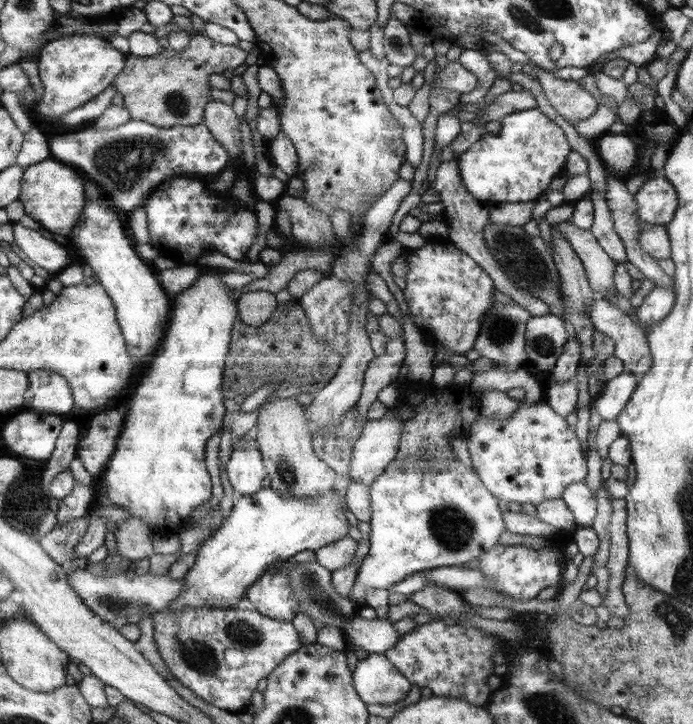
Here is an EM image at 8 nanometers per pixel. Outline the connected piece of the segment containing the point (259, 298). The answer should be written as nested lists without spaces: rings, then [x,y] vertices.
[[[265,291],[246,292],[237,300],[239,316],[250,327],[260,327],[269,322],[278,306],[275,294]]]

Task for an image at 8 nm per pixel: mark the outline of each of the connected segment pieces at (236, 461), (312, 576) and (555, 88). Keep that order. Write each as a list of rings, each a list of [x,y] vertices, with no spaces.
[[[257,442],[236,443],[226,464],[226,476],[240,496],[250,496],[262,488],[267,470]]]
[[[317,561],[296,563],[289,569],[289,580],[299,600],[301,612],[314,619],[318,626],[340,626],[345,636],[346,645],[356,645],[363,648],[369,654],[385,654],[387,650],[394,648],[401,639],[401,634],[396,630],[390,620],[366,619],[358,616],[355,602],[349,597],[340,596],[331,585],[330,570],[321,566]]]
[[[534,64],[524,65],[521,70],[526,75],[536,76],[550,104],[573,126],[596,112],[599,103],[579,82],[562,80],[548,71]]]

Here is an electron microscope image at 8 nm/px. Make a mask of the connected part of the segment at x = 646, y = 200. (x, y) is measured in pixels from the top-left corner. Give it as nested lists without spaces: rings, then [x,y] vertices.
[[[653,175],[633,194],[640,220],[650,225],[667,225],[676,212],[676,189],[663,175]]]

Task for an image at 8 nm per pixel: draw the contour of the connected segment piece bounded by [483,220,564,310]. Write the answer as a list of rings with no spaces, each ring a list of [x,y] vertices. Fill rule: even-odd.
[[[492,220],[484,227],[484,238],[488,248],[493,252],[502,267],[502,272],[508,274],[528,294],[536,296],[548,305],[561,307],[564,310],[564,297],[560,275],[553,256],[541,236],[530,236],[522,226],[496,224]]]

